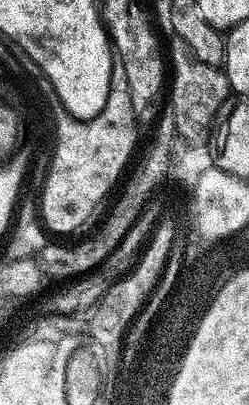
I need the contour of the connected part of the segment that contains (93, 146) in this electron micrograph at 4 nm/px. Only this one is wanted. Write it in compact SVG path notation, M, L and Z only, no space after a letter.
M115 61L109 82L108 100L96 117L84 123L73 117L66 109L58 110L58 154L54 161L52 176L44 176L42 198L38 200L41 223L49 233L74 234L74 226L86 218L94 202L112 184L120 164L129 165L138 138L138 121L132 108L132 96L128 92L128 76L124 64Z

